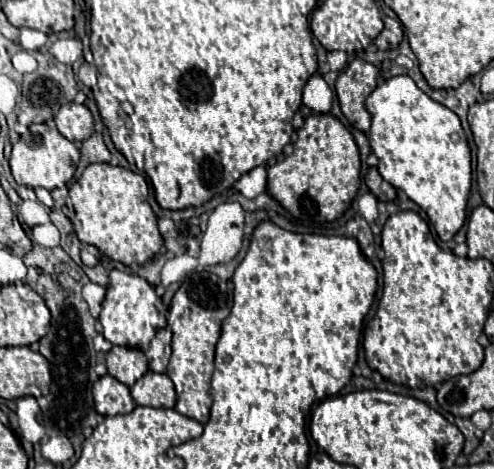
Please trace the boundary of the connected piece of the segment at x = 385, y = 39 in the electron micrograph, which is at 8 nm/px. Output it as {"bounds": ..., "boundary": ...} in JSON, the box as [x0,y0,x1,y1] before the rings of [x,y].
{"bounds":[374,16,404,50],"boundary":[[[384,16],[384,30],[382,34],[374,40],[374,44],[378,46],[378,50],[392,50],[392,48],[398,48],[398,44],[402,42],[404,38],[404,30],[402,30],[402,24],[394,18],[388,18]]]}

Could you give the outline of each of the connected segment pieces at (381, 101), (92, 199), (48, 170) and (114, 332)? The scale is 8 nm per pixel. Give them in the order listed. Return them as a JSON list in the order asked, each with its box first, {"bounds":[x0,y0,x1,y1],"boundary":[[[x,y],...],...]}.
[{"bounds":[366,76,472,242],"boundary":[[[394,76],[382,82],[366,98],[366,110],[372,116],[368,140],[372,154],[378,158],[380,176],[394,188],[402,188],[428,214],[442,242],[452,240],[464,226],[472,186],[470,148],[460,118],[428,98],[410,76]]]},{"bounds":[60,164,164,266],"boundary":[[[90,164],[70,185],[68,206],[60,210],[72,222],[80,242],[96,246],[102,254],[126,266],[144,264],[152,260],[164,244],[156,224],[158,218],[148,204],[148,195],[148,182],[140,174],[120,166]]]},{"bounds":[10,124,80,190],"boundary":[[[48,124],[30,126],[30,136],[26,140],[16,142],[10,156],[12,176],[20,186],[26,186],[26,188],[40,186],[46,190],[64,188],[72,180],[78,162],[80,162],[80,150],[74,146],[74,142],[66,140],[54,126],[48,126]]]},{"bounds":[98,270,166,350],"boundary":[[[112,270],[108,292],[102,302],[98,320],[102,324],[102,334],[110,344],[148,350],[154,334],[166,326],[166,306],[156,296],[154,286],[150,286],[144,278],[136,274]]]}]

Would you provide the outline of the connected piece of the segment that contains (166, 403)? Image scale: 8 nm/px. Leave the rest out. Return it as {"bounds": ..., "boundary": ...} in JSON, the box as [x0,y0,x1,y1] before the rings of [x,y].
{"bounds":[130,370,176,408],"boundary":[[[148,370],[132,388],[130,394],[134,396],[134,402],[140,406],[152,406],[152,408],[174,408],[176,404],[176,392],[174,384],[166,374],[156,374]]]}

